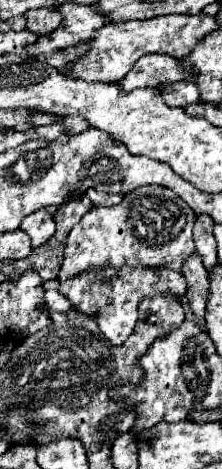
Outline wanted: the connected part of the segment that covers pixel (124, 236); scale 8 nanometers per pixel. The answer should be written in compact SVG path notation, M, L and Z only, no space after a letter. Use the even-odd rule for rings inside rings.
M160 185L138 187L114 207L92 207L68 233L58 281L64 283L84 273L102 273L106 267L116 271L124 267L182 271L184 261L194 253L194 221L194 211L174 191Z

